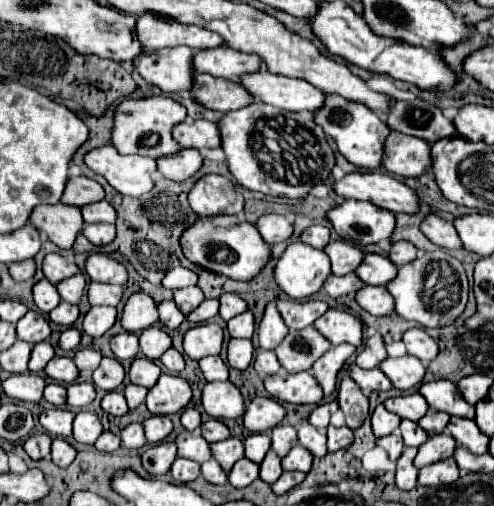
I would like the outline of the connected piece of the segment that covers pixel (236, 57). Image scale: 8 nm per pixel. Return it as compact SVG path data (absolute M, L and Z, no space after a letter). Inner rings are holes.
M220 46L212 50L198 50L194 56L194 66L196 72L212 74L226 80L238 80L244 74L258 72L262 60L258 54L248 54L230 46Z

